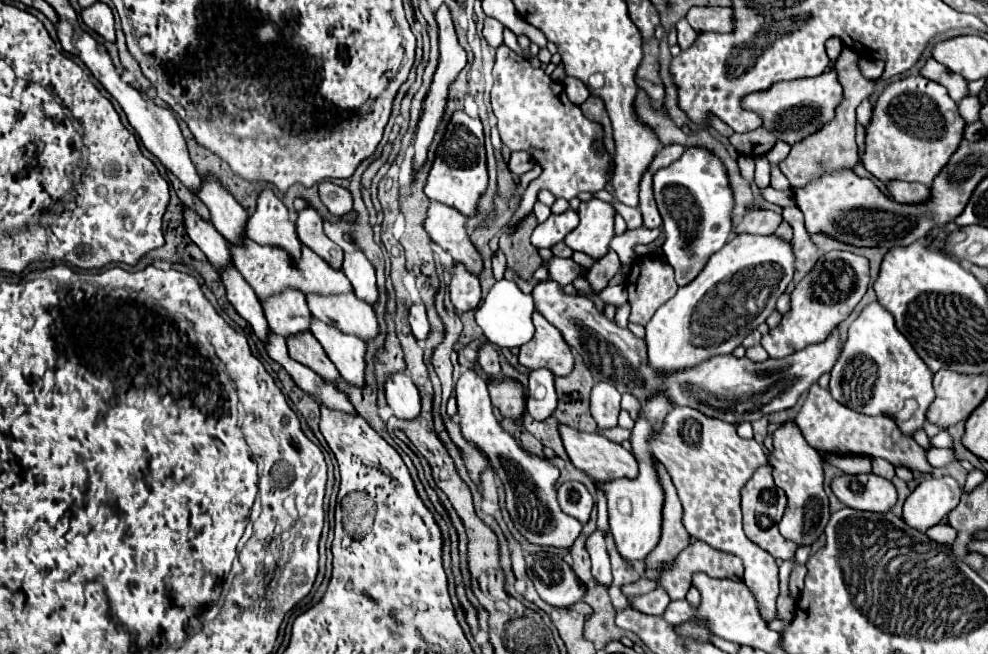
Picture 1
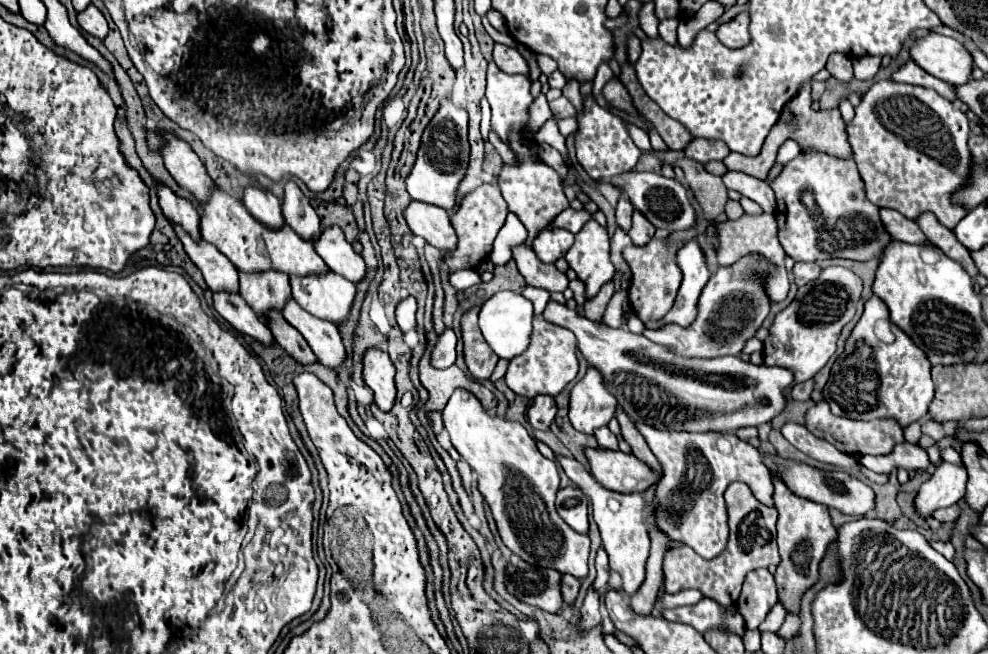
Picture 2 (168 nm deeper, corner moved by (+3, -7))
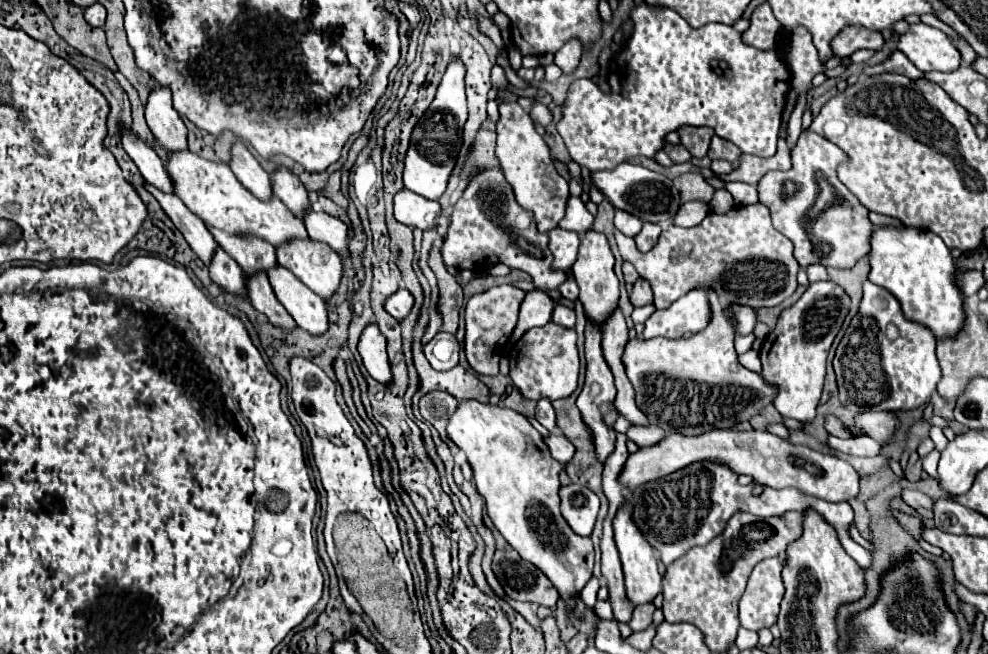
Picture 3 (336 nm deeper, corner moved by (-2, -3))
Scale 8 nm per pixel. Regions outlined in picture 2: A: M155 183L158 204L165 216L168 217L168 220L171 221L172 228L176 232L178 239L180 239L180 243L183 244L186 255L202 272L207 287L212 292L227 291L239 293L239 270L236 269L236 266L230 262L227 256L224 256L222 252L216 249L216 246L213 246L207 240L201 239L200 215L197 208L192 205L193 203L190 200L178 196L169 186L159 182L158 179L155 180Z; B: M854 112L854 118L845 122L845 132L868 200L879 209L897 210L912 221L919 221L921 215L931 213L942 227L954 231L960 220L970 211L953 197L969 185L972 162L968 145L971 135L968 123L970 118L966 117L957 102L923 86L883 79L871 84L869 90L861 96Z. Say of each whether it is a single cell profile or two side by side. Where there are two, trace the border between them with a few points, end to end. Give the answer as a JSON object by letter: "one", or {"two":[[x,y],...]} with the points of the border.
{"A":{"two":[[171,223],[178,223],[191,235],[200,239]]},"B":"one"}

